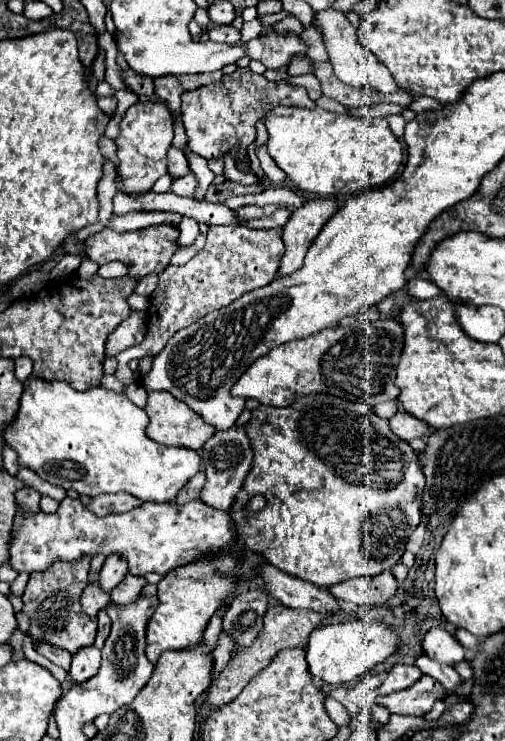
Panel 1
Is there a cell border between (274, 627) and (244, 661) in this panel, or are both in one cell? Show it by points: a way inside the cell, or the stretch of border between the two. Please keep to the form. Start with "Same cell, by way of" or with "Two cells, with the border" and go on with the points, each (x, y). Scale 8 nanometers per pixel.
Same cell, by way of (259, 655), (247, 658)

